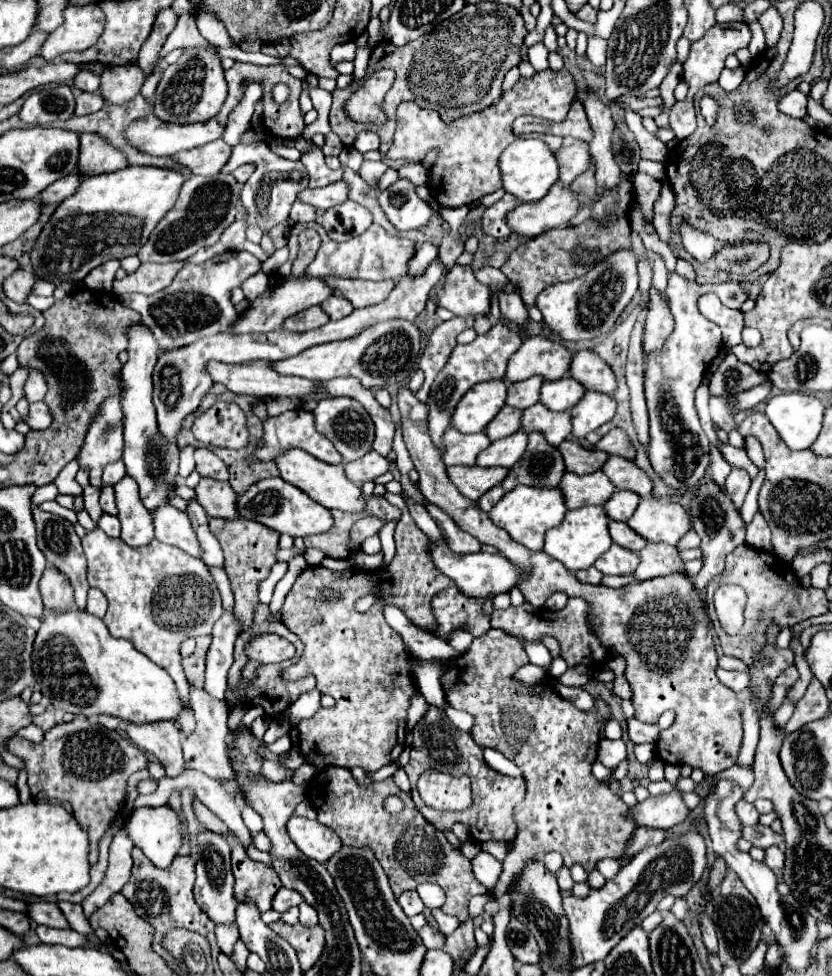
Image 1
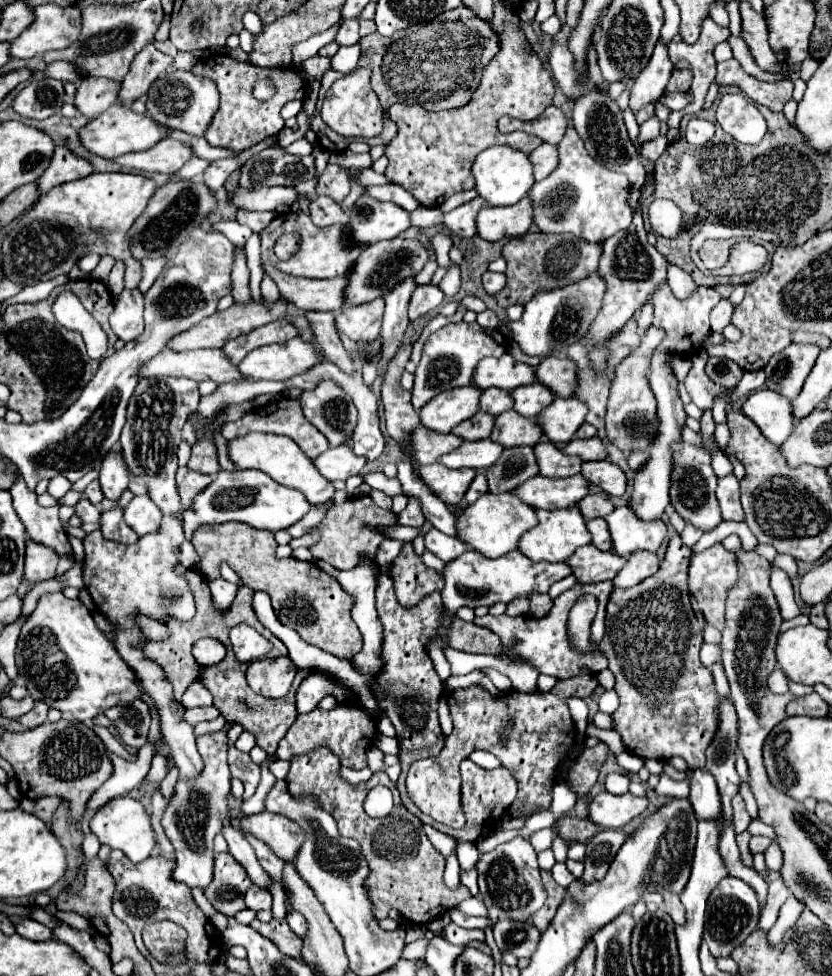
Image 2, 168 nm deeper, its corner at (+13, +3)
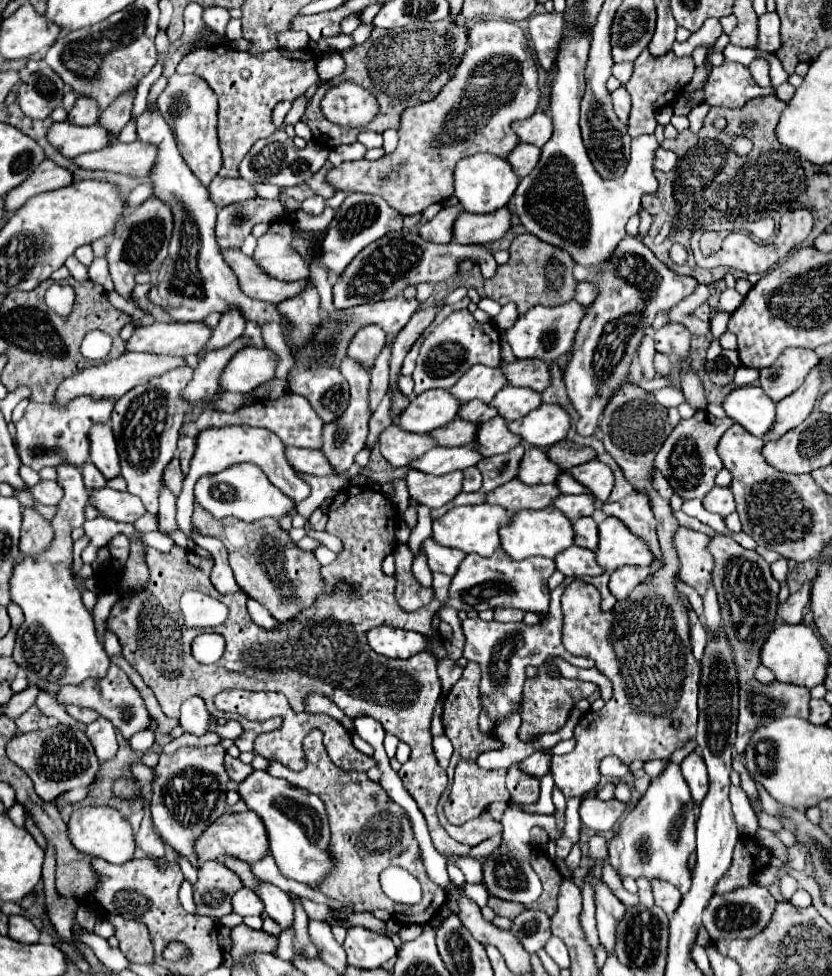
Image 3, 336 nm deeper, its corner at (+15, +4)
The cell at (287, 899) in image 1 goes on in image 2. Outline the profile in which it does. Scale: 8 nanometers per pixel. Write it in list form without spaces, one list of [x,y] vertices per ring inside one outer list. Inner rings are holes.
[[[251,886],[247,892],[245,892],[245,906],[253,912],[259,912],[259,910],[271,910],[271,894],[261,890],[261,888],[255,888]]]

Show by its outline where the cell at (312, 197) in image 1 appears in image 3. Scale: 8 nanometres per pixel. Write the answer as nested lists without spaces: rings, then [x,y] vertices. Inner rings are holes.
[[[215,177],[209,185],[209,195],[217,207],[227,207],[231,203],[243,203],[249,199],[259,197],[253,183],[245,179],[229,179],[229,177]]]

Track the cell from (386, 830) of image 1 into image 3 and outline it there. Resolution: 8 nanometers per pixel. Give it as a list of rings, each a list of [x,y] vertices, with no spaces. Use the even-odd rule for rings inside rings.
[[[313,729],[305,737],[303,751],[307,761],[305,769],[293,771],[281,763],[271,761],[267,773],[273,777],[285,779],[291,785],[299,785],[307,791],[317,793],[327,805],[327,813],[331,819],[329,821],[331,835],[333,835],[331,851],[335,857],[335,869],[327,875],[327,879],[317,889],[321,889],[327,897],[333,897],[339,901],[351,901],[355,905],[355,911],[387,909],[399,923],[419,923],[419,925],[429,923],[445,905],[447,893],[427,877],[427,871],[421,859],[421,849],[415,841],[409,815],[387,795],[387,791],[379,783],[371,781],[367,773],[341,771],[327,755],[323,747],[321,731]],[[391,865],[407,869],[421,883],[423,899],[419,903],[415,905],[395,903],[383,893],[379,883],[379,873]]]

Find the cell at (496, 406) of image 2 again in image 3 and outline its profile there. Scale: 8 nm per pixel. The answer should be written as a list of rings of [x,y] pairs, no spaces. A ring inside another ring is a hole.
[[[473,399],[469,403],[463,403],[459,409],[461,419],[471,419],[473,423],[485,423],[497,415],[497,409],[483,403],[481,399]]]

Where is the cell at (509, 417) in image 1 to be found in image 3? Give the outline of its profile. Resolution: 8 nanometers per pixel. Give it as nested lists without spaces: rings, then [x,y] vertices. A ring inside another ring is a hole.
[[[455,419],[447,423],[445,427],[439,427],[437,431],[431,431],[431,435],[437,439],[443,447],[461,447],[461,445],[473,445],[473,439],[477,437],[477,423],[467,419]]]

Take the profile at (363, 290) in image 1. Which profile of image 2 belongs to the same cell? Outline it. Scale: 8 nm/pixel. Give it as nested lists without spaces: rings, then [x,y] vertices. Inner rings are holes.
[[[263,264],[263,270],[277,284],[281,300],[295,306],[297,310],[335,312],[343,304],[343,290],[347,286],[347,276],[331,280],[287,276],[277,268],[271,268],[269,264]]]

